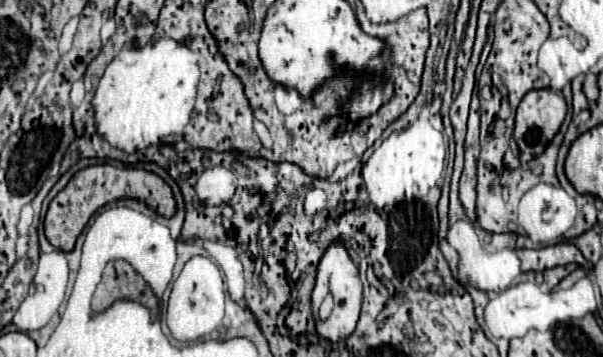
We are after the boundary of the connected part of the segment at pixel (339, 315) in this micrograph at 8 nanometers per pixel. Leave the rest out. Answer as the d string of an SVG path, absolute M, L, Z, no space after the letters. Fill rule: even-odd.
M335 239L323 253L321 261L317 267L317 285L313 289L313 315L315 315L315 323L317 323L317 333L329 341L339 341L343 337L349 337L355 331L355 325L359 321L359 311L361 311L361 291L363 291L363 283L359 279L359 269L353 263L347 247L343 245L341 239ZM327 293L333 293L335 299L335 307L333 313L323 321L319 319L319 305L325 299Z

